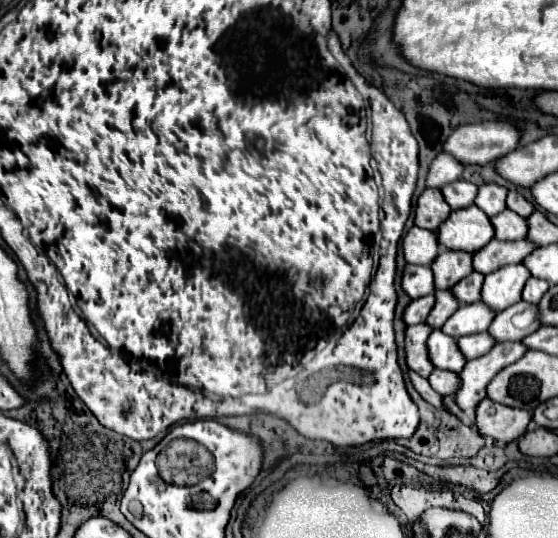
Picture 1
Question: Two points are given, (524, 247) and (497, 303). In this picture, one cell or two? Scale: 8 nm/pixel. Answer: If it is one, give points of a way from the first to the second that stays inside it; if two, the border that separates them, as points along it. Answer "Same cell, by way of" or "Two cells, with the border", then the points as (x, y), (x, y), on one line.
Two cells, with the border (485, 276), (489, 275), (490, 273), (493, 273), (494, 271), (497, 271), (498, 269), (501, 269), (502, 267), (505, 267), (506, 265), (524, 262)

